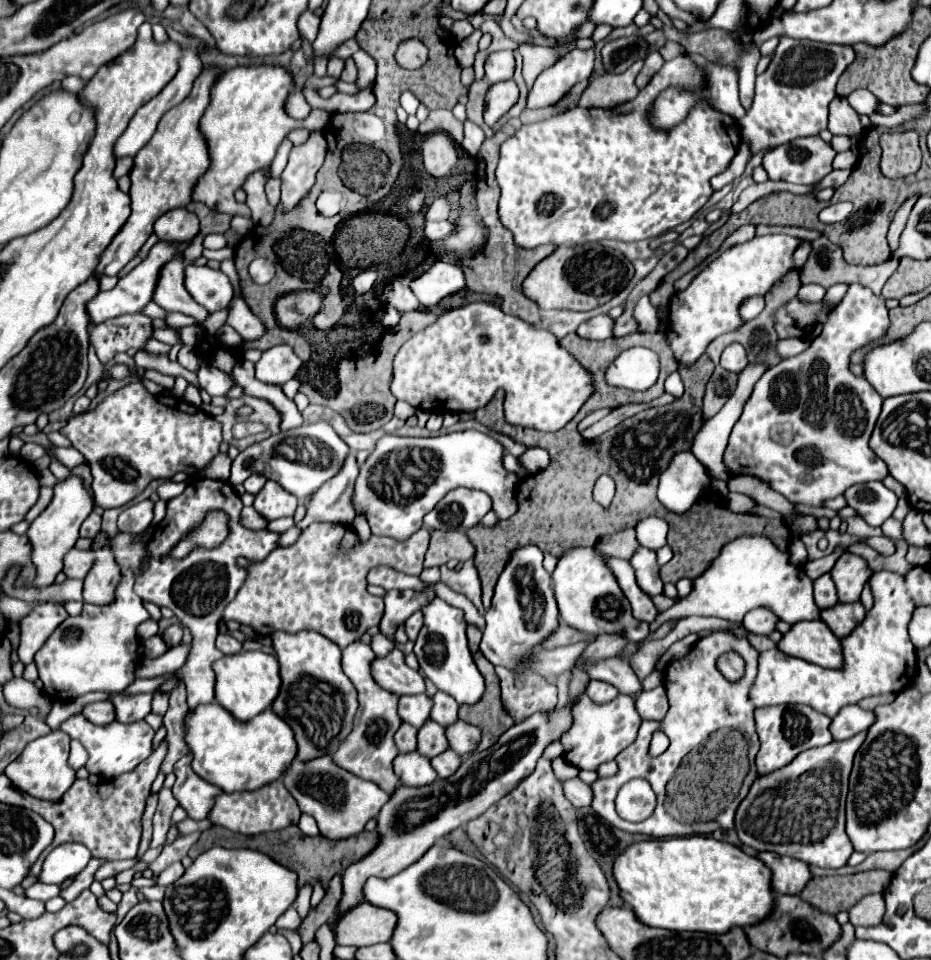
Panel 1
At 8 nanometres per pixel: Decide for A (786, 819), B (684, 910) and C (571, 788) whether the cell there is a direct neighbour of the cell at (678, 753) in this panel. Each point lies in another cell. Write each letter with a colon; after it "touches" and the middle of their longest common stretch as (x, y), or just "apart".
A: touches (743, 799)
B: touches (678, 836)
C: touches (591, 793)

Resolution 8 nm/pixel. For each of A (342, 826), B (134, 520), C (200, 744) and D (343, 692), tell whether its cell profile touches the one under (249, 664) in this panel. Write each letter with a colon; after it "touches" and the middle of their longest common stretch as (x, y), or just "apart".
A: apart
B: apart
C: touches (235, 716)
D: touches (279, 678)

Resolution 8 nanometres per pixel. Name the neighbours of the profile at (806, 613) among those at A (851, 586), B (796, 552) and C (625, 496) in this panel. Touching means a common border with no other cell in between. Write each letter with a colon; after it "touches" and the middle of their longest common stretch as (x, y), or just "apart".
A: apart
B: touches (791, 560)
C: touches (755, 534)

